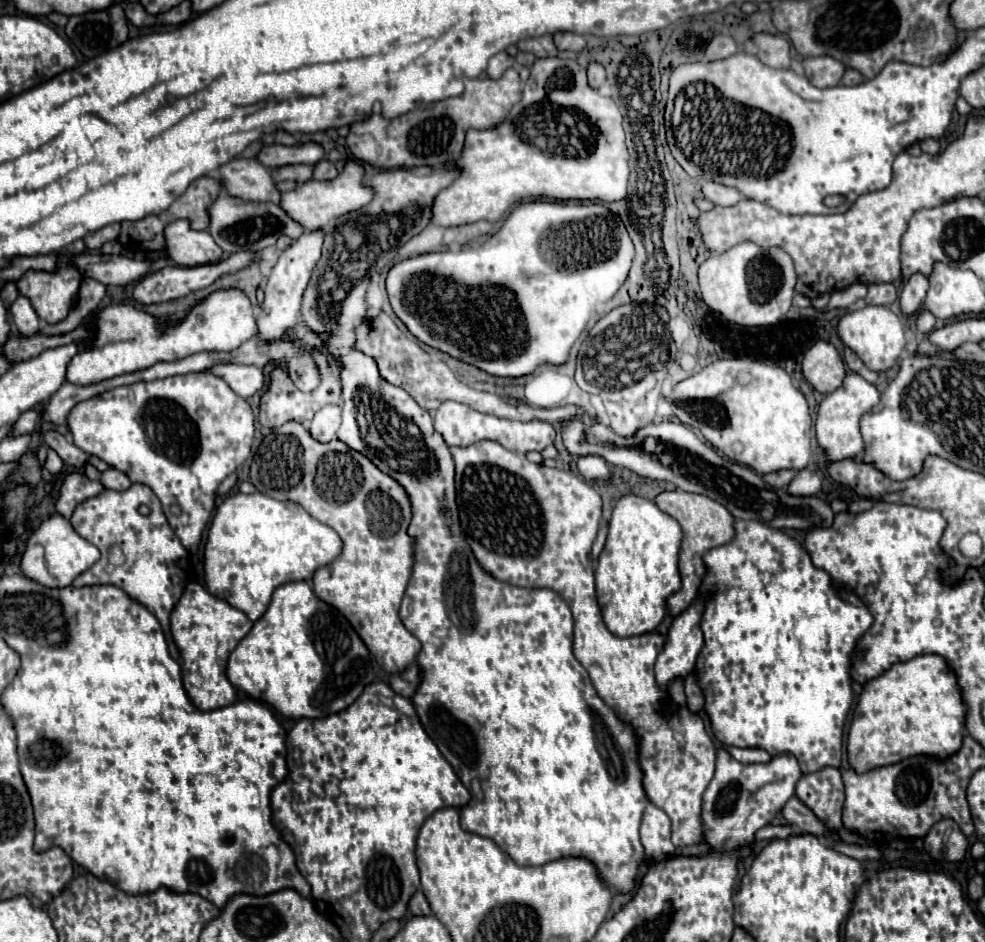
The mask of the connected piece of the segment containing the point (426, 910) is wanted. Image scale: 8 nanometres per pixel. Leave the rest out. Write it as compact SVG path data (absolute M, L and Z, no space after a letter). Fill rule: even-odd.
M416 891L412 895L412 899L408 903L408 909L410 909L412 915L430 915L432 913L430 911L430 905L428 905L428 901L426 901L426 897L424 897L422 891Z

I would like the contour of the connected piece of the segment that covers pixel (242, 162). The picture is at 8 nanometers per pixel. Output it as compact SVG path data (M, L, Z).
M232 159L220 167L224 189L240 199L280 203L280 191L270 177L270 171L256 159Z

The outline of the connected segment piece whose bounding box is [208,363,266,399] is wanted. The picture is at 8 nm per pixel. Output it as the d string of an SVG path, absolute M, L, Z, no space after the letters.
M220 363L220 365L212 365L208 371L218 375L220 379L224 379L230 385L230 389L244 399L252 397L258 389L262 389L266 385L266 377L262 375L262 371L256 365Z

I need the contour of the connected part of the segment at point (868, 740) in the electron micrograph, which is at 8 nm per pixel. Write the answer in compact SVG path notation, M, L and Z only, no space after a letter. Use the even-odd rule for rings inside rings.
M918 655L910 661L892 665L886 673L866 683L850 731L848 731L848 761L858 773L866 773L876 767L894 765L914 755L930 755L934 759L946 759L960 751L966 729L966 703L958 687L958 677L940 655Z

